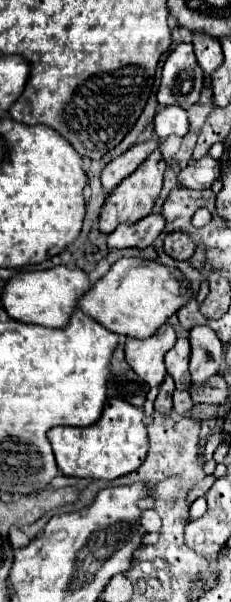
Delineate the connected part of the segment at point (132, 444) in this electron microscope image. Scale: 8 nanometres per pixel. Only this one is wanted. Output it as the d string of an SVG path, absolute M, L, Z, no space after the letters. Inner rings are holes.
M113 398L107 400L103 416L93 426L55 426L47 432L47 438L53 446L57 466L65 476L93 480L115 480L137 470L143 464L149 448L147 426L143 424L143 410L125 404L125 400Z

